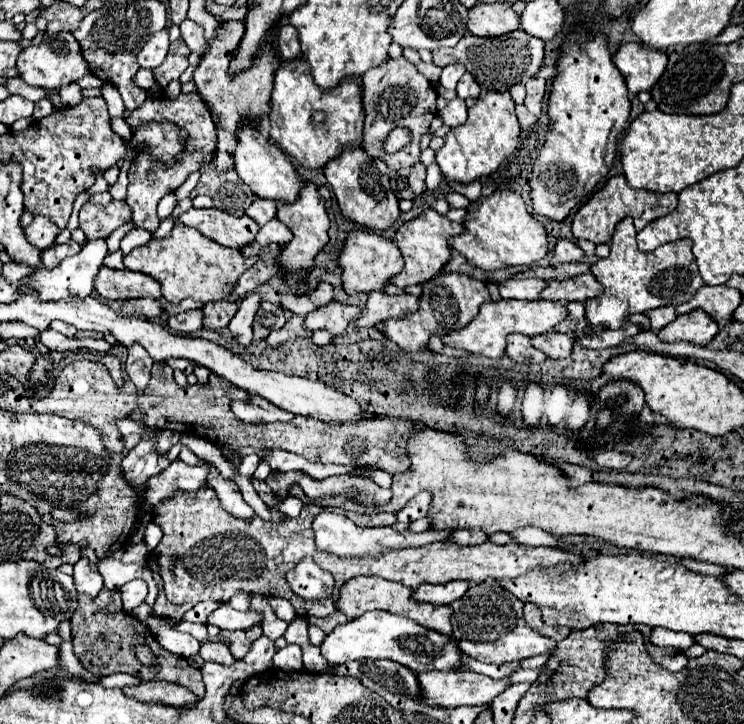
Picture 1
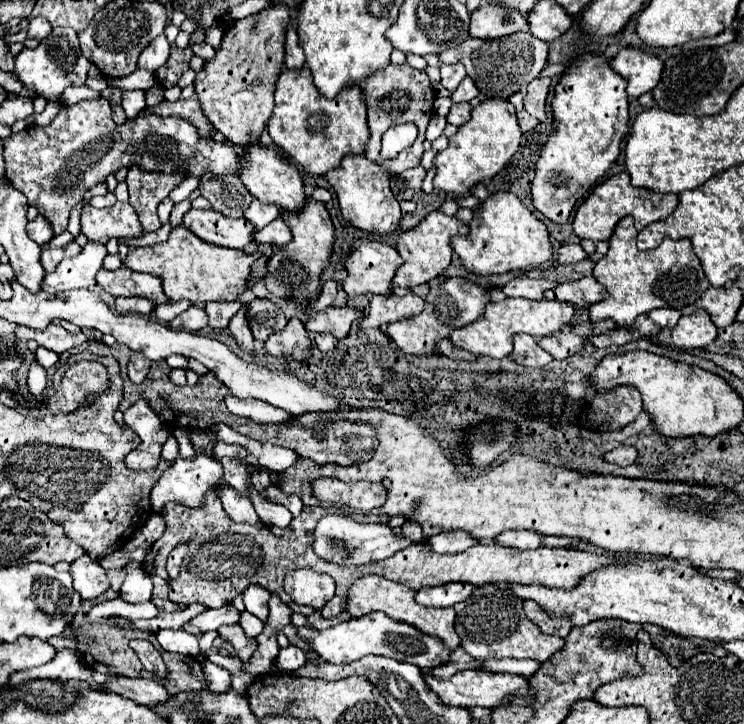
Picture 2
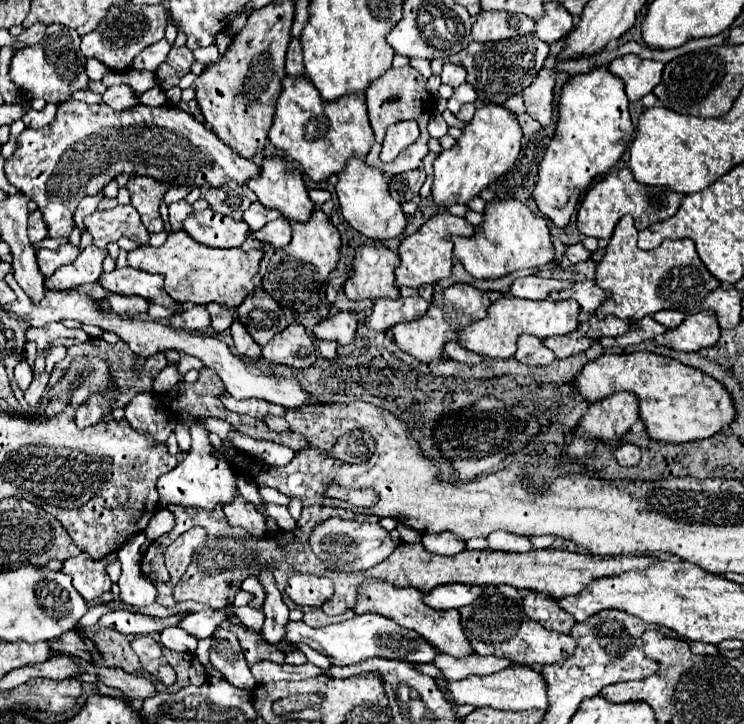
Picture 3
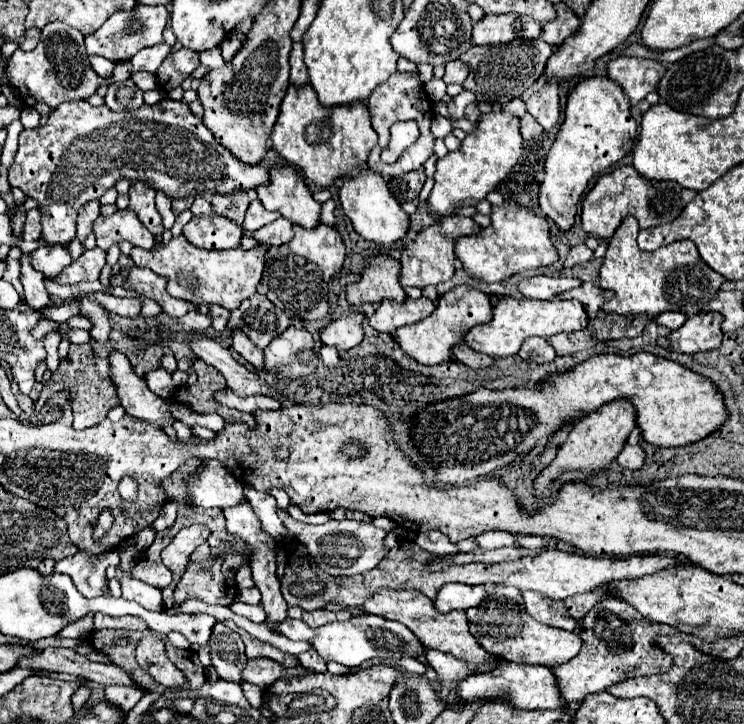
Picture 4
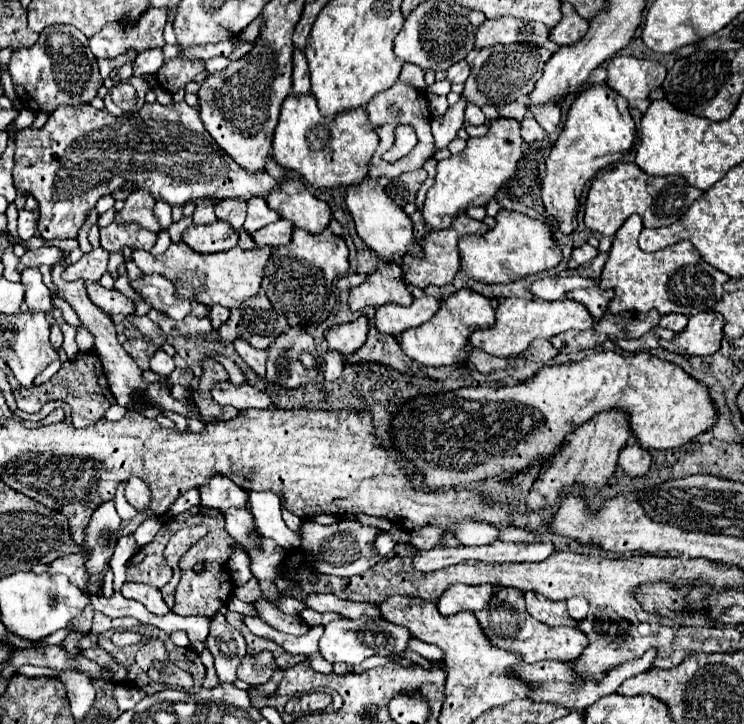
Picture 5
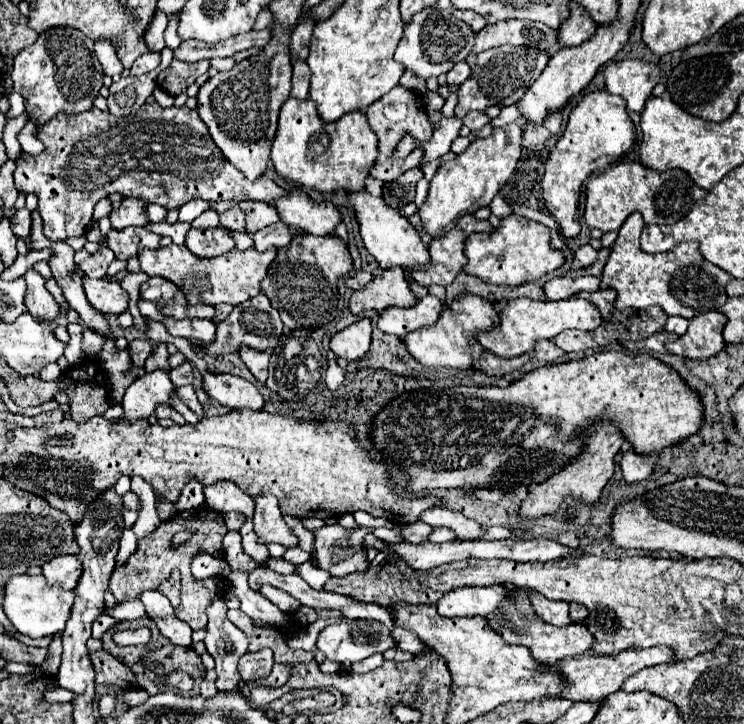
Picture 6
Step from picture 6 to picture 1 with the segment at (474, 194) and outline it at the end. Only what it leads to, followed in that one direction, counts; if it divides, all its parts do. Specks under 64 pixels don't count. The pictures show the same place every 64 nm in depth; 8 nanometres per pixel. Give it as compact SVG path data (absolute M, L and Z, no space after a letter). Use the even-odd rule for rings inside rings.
M488 92L484 98L468 110L468 120L462 126L452 128L444 136L444 146L436 152L436 164L440 166L442 178L450 182L468 184L480 176L494 174L496 168L516 150L520 136L520 124L516 120L514 102L508 92Z

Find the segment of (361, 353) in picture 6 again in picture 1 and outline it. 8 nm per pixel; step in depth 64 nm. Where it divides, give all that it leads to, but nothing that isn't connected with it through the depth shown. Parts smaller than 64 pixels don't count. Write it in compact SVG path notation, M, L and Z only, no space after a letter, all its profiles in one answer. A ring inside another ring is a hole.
M332 302L326 308L318 308L316 312L310 312L304 320L306 330L328 330L332 336L338 336L346 330L350 320L356 320L360 314L358 306L338 304Z

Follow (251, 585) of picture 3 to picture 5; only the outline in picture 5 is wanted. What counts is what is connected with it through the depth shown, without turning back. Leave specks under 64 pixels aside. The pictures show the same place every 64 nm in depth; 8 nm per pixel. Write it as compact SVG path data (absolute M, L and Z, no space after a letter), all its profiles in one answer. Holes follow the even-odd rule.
M234 542L232 544L232 550L230 550L230 558L228 558L228 570L232 574L232 578L238 582L238 584L246 584L250 578L252 578L252 570L250 570L250 556L248 552L238 544Z

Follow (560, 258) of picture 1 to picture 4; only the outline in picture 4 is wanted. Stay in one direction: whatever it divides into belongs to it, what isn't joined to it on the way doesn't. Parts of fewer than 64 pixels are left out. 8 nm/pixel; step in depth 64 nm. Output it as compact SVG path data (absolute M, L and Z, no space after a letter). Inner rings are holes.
M578 244L570 250L570 258L576 262L576 264L582 264L582 262L588 262L594 258L594 250L590 250L586 244Z

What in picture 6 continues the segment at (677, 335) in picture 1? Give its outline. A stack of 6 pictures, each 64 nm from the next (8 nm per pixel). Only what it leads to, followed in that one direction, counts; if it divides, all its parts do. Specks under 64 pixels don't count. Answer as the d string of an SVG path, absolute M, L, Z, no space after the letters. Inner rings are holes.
M718 310L694 316L690 320L688 332L680 336L676 342L668 342L666 348L682 358L694 358L694 360L712 358L726 346L722 338L724 324L726 316Z

